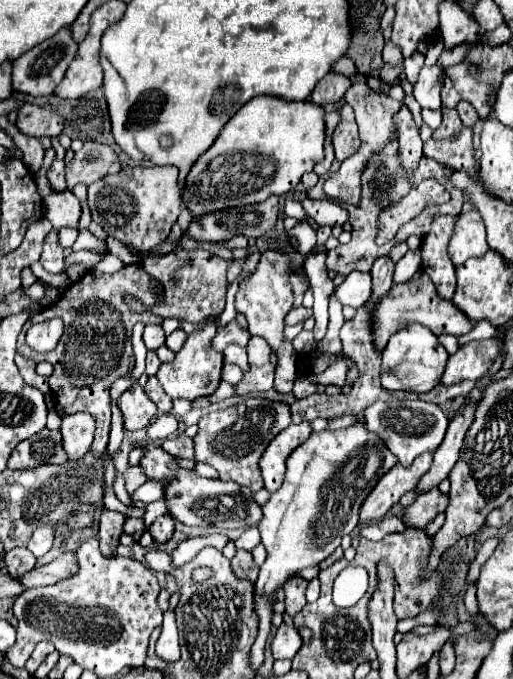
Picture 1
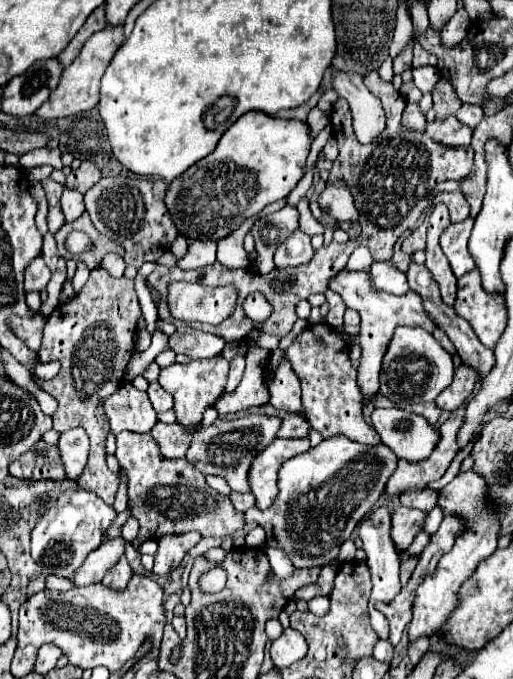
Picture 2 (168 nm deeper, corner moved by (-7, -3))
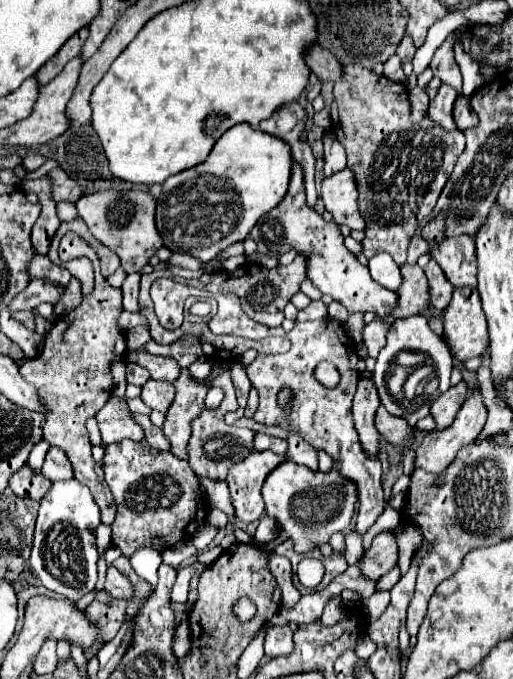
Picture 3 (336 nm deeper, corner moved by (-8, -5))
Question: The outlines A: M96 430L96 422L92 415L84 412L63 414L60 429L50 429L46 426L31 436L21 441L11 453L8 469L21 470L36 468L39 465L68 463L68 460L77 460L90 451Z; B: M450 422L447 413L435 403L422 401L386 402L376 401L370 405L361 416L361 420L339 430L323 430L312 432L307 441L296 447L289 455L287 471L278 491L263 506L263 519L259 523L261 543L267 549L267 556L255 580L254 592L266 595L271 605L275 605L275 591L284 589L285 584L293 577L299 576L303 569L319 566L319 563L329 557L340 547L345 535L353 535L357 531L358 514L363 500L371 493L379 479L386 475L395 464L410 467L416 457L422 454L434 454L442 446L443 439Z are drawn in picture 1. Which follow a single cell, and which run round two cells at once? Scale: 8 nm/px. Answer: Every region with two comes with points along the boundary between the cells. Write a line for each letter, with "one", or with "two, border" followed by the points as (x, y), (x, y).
A: two, border (60, 429), (62, 448), (69, 459)
B: two, border (361, 418), (364, 424), (380, 438), (398, 461)

